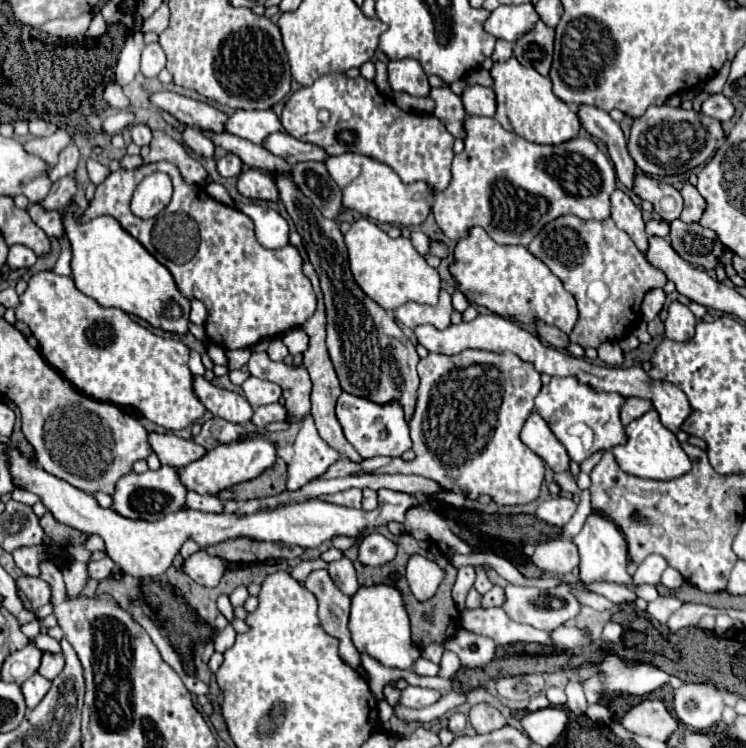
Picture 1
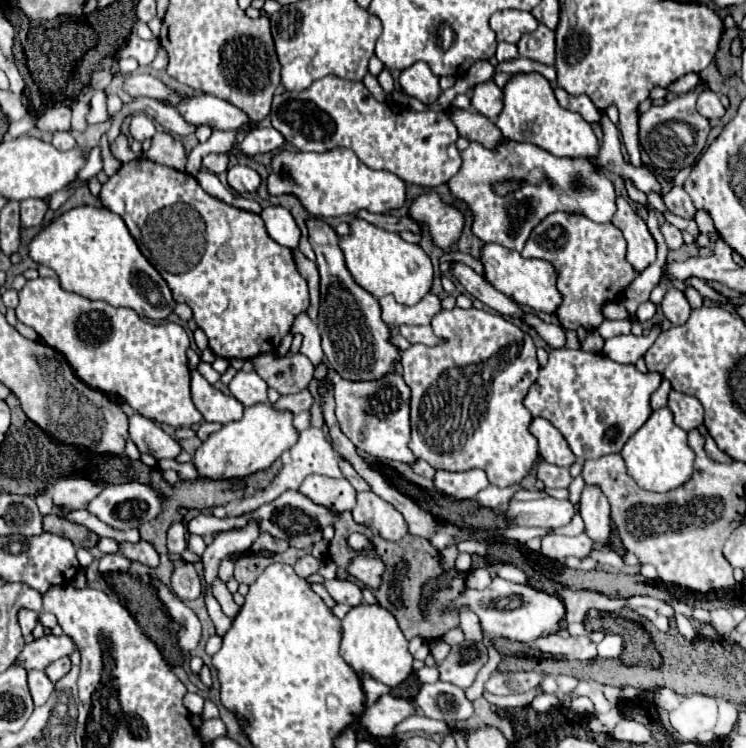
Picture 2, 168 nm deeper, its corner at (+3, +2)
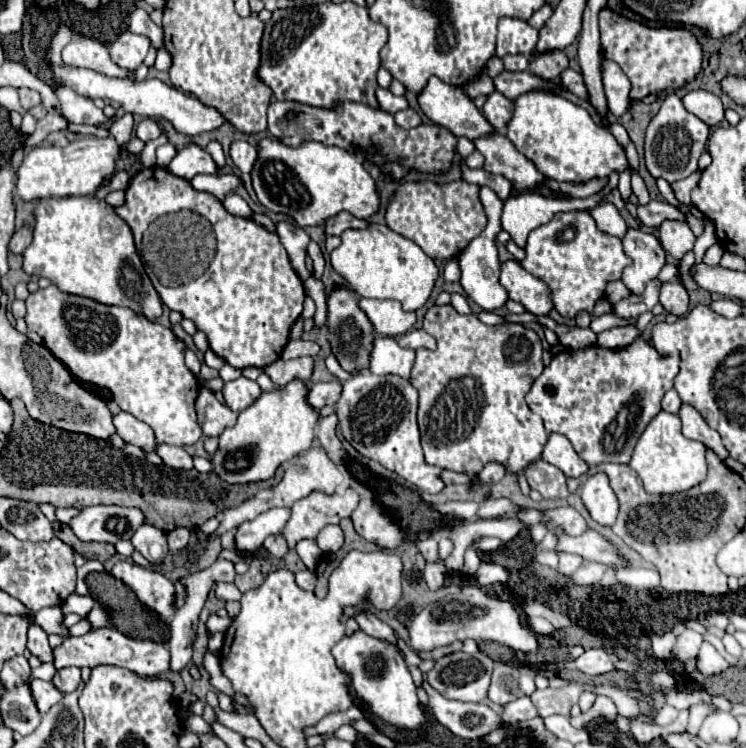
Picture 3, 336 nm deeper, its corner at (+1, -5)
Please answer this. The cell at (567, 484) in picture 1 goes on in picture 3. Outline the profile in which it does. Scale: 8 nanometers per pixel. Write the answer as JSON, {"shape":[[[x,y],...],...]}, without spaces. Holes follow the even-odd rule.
{"shape":[[[537,459],[525,469],[525,477],[531,489],[539,491],[545,499],[565,499],[569,497],[565,475],[561,469],[553,467],[551,463]]]}

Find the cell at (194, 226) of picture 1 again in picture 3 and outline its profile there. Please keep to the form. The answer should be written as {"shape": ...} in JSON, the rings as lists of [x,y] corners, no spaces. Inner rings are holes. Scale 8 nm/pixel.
{"shape":[[[163,167],[137,171],[125,189],[125,203],[115,213],[131,227],[145,271],[171,311],[183,313],[209,339],[211,349],[231,367],[267,367],[275,363],[289,341],[293,323],[299,319],[305,301],[305,287],[293,271],[285,247],[275,233],[257,225],[253,219],[235,217],[225,211],[221,201],[205,191],[193,191],[187,179]]]}

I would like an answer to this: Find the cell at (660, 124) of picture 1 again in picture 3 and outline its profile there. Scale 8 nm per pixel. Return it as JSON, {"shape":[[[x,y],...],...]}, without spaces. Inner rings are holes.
{"shape":[[[669,93],[659,113],[651,119],[645,133],[645,163],[649,173],[655,179],[663,177],[669,183],[689,177],[691,173],[697,171],[697,161],[705,151],[707,137],[709,137],[709,127],[693,113],[689,113],[675,93]]]}

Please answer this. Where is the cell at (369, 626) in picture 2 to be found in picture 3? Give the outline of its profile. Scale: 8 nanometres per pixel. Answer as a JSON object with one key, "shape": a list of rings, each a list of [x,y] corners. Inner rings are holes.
{"shape":[[[355,631],[347,637],[343,637],[333,647],[333,657],[339,665],[339,669],[347,671],[351,675],[353,687],[357,695],[369,705],[371,713],[381,717],[383,721],[401,727],[401,729],[417,729],[423,723],[423,711],[419,707],[417,699],[417,687],[413,683],[413,677],[403,661],[403,655],[399,653],[397,645],[385,643],[381,639],[373,639],[371,635],[365,635],[363,631]]]}

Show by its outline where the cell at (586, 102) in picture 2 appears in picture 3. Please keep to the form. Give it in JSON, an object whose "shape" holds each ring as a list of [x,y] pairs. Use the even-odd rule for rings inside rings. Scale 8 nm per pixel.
{"shape":[[[503,71],[501,75],[497,75],[495,79],[495,89],[499,93],[503,93],[505,97],[509,99],[515,99],[523,93],[529,93],[529,91],[547,91],[547,93],[555,93],[557,89],[561,91],[567,91],[565,85],[557,85],[553,81],[545,81],[529,71],[517,71],[517,73],[511,73],[511,71]]]}

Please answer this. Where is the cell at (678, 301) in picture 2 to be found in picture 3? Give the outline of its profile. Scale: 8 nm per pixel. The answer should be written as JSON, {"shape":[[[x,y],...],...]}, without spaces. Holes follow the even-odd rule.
{"shape":[[[663,283],[661,285],[661,305],[667,313],[677,317],[689,311],[689,295],[681,283]]]}

